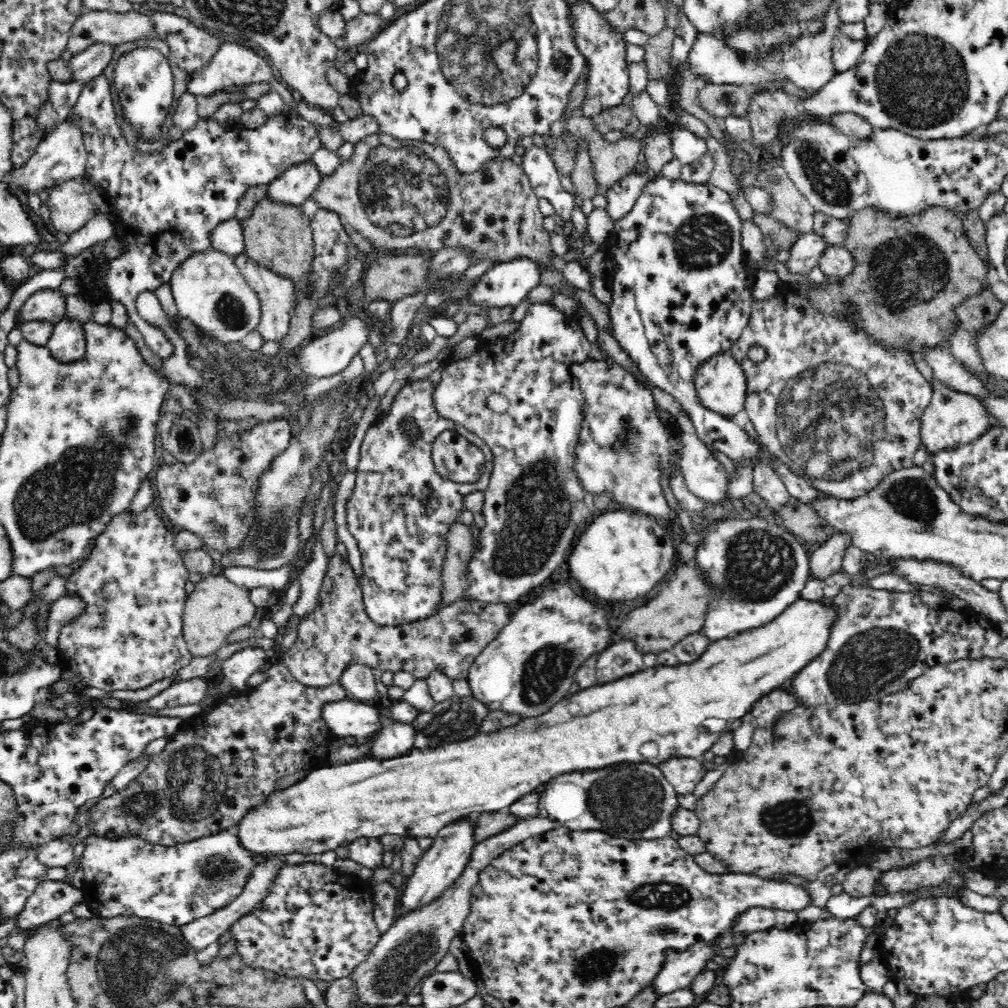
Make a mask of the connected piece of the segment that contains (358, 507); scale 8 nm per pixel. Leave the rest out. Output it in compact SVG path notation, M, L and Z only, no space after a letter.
M422 378L422 380L416 380L416 382L409 382L401 389L396 389L387 401L390 403L390 410L386 414L376 418L376 421L370 425L366 430L362 446L360 448L360 462L358 462L357 475L356 475L356 486L346 502L346 524L348 525L348 530L353 534L354 538L357 540L357 546L359 548L361 559L362 559L362 589L363 589L363 599L364 606L370 617L374 619L380 625L401 625L410 624L411 622L426 620L430 616L434 616L439 609L442 607L442 599L446 591L446 584L442 578L442 572L444 572L444 562L446 562L446 554L448 554L448 534L450 530L456 525L460 524L460 514L466 512L466 496L472 494L472 492L482 492L487 490L492 472L493 472L493 452L488 450L488 446L484 444L478 444L485 455L485 472L482 477L477 482L472 483L462 483L454 482L452 479L445 478L437 472L435 463L433 460L433 447L434 442L440 434L444 431L455 431L458 430L456 423L452 421L444 420L433 406L433 392L437 389L437 384L434 381L427 378Z

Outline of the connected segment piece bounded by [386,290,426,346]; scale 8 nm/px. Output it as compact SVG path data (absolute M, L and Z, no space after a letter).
M424 292L422 294L416 294L414 297L404 298L402 302L396 302L394 306L391 306L390 318L392 322L394 334L388 336L386 341L390 341L390 344L400 345L406 340L410 334L407 332L411 326L411 322L415 317L417 310L424 303Z

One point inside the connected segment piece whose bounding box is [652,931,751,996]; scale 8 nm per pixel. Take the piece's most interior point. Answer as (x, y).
(680, 969)

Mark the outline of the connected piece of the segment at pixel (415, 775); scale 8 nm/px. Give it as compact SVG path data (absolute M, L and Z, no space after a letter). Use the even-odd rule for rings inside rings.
M800 597L796 602L790 604L780 616L774 618L773 621L769 621L766 626L742 631L733 636L712 641L708 645L708 648L706 648L706 652L704 652L696 662L692 662L692 664L678 664L678 666L662 666L658 664L655 667L648 667L636 674L620 678L614 682L586 688L586 690L582 690L582 692L578 692L578 694L572 694L562 698L562 700L558 701L548 712L545 712L540 716L522 718L518 724L510 726L510 728L504 728L504 730L498 730L498 732L482 732L472 738L468 738L468 740L454 742L436 748L412 748L406 756L394 757L390 758L390 760L372 760L365 755L350 763L336 766L324 766L316 769L315 771L312 771L312 774L308 774L308 778L304 778L302 782L298 782L298 784L294 784L294 786L290 786L290 788L286 788L286 790L280 790L280 792L273 791L272 794L270 794L269 800L266 801L264 805L258 806L258 808L254 808L252 812L248 813L248 816L242 820L241 824L235 830L238 832L238 837L241 838L242 845L254 854L266 856L269 854L293 853L296 852L296 850L300 850L300 853L302 854L315 854L319 857L326 851L334 851L339 844L349 844L349 842L352 842L355 838L361 836L380 838L385 834L395 834L405 838L426 837L434 839L442 829L446 828L446 826L456 824L456 822L460 822L462 818L472 817L479 813L494 813L506 810L519 798L522 798L525 794L538 788L539 784L552 781L553 778L561 777L564 774L594 772L594 770L604 770L605 768L608 768L608 766L620 763L648 762L658 766L667 758L680 758L681 756L701 759L703 754L707 750L710 750L717 737L716 733L710 733L705 730L703 721L708 718L722 718L722 720L726 720L726 727L722 733L732 732L737 725L739 718L744 716L759 698L762 698L762 696L768 694L768 692L774 690L777 686L790 682L808 663L811 663L812 660L824 650L830 627L833 625L833 620L836 617L837 606L834 604L829 606L829 604L820 604L819 601L806 600ZM648 742L654 742L654 744L656 744L656 748L658 748L656 752L658 752L658 754L656 754L656 758L646 760L641 757L640 748L642 748L644 744L648 744Z

